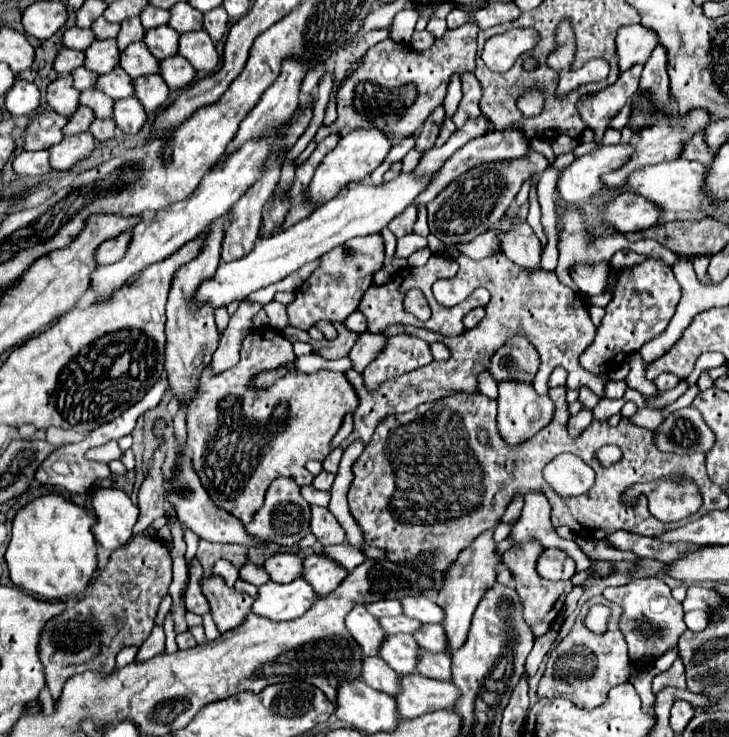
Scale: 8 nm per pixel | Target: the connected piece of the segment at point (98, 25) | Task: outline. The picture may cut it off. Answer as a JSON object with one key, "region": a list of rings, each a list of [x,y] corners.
{"region":[[[103,16],[97,18],[97,20],[93,22],[93,26],[91,26],[91,30],[93,30],[95,36],[97,36],[97,40],[115,38],[115,36],[119,34],[119,28],[121,28],[121,24],[111,24],[111,22],[107,22]]]}

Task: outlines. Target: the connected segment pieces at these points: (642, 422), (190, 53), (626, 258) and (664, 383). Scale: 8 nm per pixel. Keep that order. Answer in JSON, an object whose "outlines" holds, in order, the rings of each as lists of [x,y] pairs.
{"outlines":[[[[641,408],[641,412],[637,412],[637,414],[631,418],[631,422],[633,422],[633,424],[639,424],[639,426],[643,426],[643,428],[649,428],[649,430],[653,432],[655,426],[659,426],[659,424],[663,422],[663,416],[665,416],[665,412],[661,412],[661,410]]],[[[205,30],[181,34],[179,54],[191,62],[191,66],[199,72],[213,72],[219,64],[219,54],[215,44],[207,36]]],[[[619,250],[619,252],[609,260],[609,264],[611,264],[611,268],[615,268],[615,272],[619,272],[619,268],[635,266],[635,264],[643,262],[645,258],[647,258],[647,256],[637,254],[637,252],[633,252],[633,250]]],[[[662,373],[661,376],[657,376],[657,378],[653,380],[653,384],[655,384],[659,390],[665,391],[674,388],[680,380],[681,379],[672,373]]]]}

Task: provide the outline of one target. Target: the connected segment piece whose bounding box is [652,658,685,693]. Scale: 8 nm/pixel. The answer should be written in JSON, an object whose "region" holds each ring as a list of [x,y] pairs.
{"region":[[[679,658],[673,662],[673,666],[667,672],[663,672],[653,679],[652,691],[658,693],[659,690],[663,690],[667,686],[685,688],[685,668],[683,668],[683,662]]]}

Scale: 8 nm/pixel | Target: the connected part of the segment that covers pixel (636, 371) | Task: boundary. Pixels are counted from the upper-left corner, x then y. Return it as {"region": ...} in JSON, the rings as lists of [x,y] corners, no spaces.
{"region":[[[637,352],[629,358],[629,364],[631,364],[631,370],[629,370],[627,378],[625,378],[627,386],[629,386],[629,388],[639,390],[645,398],[649,398],[649,396],[657,394],[657,388],[651,384],[651,380],[647,380],[647,378],[645,378],[645,368],[643,368],[641,356],[639,356]]]}

